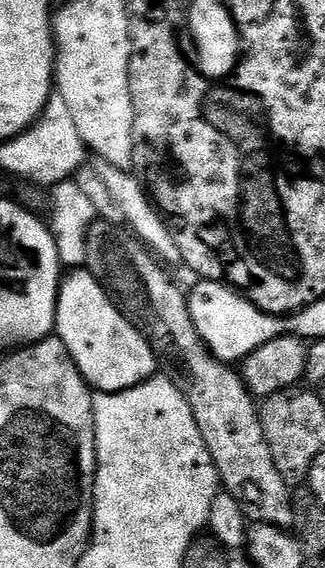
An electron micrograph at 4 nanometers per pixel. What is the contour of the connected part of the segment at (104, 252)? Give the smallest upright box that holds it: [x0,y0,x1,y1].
[86,223,296,528]

